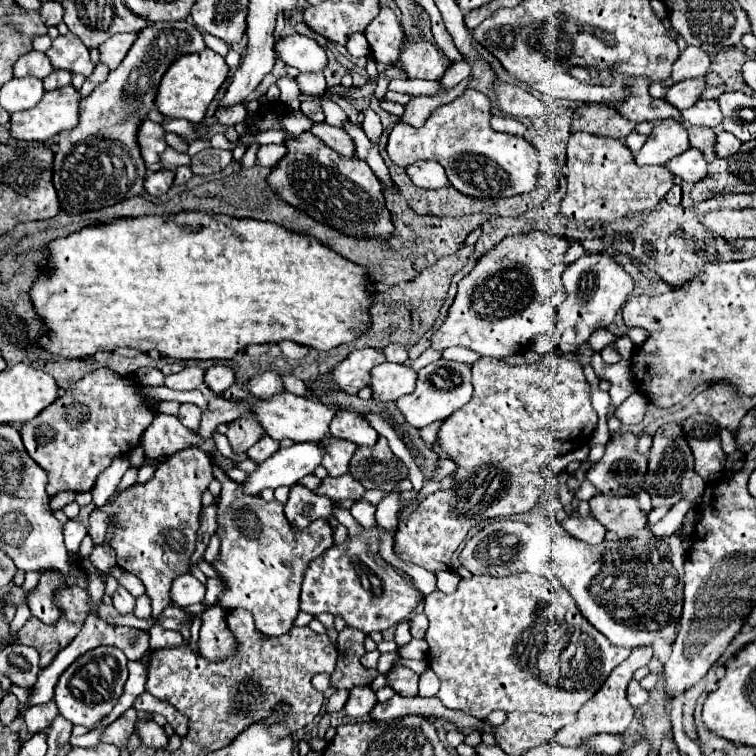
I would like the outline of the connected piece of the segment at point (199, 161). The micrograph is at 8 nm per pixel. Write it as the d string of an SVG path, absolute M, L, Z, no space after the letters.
M208 148L192 156L192 172L194 174L214 174L224 170L230 162L234 160L232 150L218 150L218 148Z

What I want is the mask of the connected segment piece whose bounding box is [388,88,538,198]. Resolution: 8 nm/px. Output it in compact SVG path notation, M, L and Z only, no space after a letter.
M468 88L456 100L430 114L422 128L396 124L388 138L388 156L396 166L408 168L420 160L434 160L444 166L450 184L474 198L508 198L534 190L538 152L520 136L502 134L490 128L494 102L480 90Z

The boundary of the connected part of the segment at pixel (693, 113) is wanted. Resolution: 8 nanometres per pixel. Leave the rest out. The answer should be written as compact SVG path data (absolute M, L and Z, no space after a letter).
M698 100L694 106L682 110L682 116L688 124L704 128L716 128L722 122L722 110L716 100Z

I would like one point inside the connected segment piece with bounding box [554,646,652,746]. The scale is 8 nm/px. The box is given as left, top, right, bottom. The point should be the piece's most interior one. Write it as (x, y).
(608, 710)

